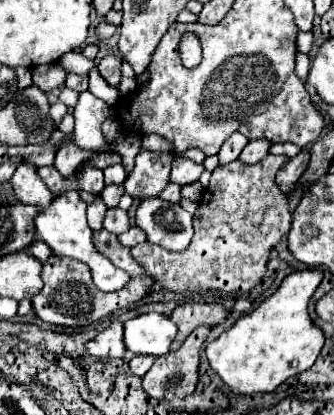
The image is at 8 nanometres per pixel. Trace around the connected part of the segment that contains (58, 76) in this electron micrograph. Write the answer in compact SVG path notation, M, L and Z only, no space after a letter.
M58 63L42 65L42 67L32 69L32 79L34 79L34 83L42 91L48 93L54 87L64 87L64 83L66 83L66 71Z

